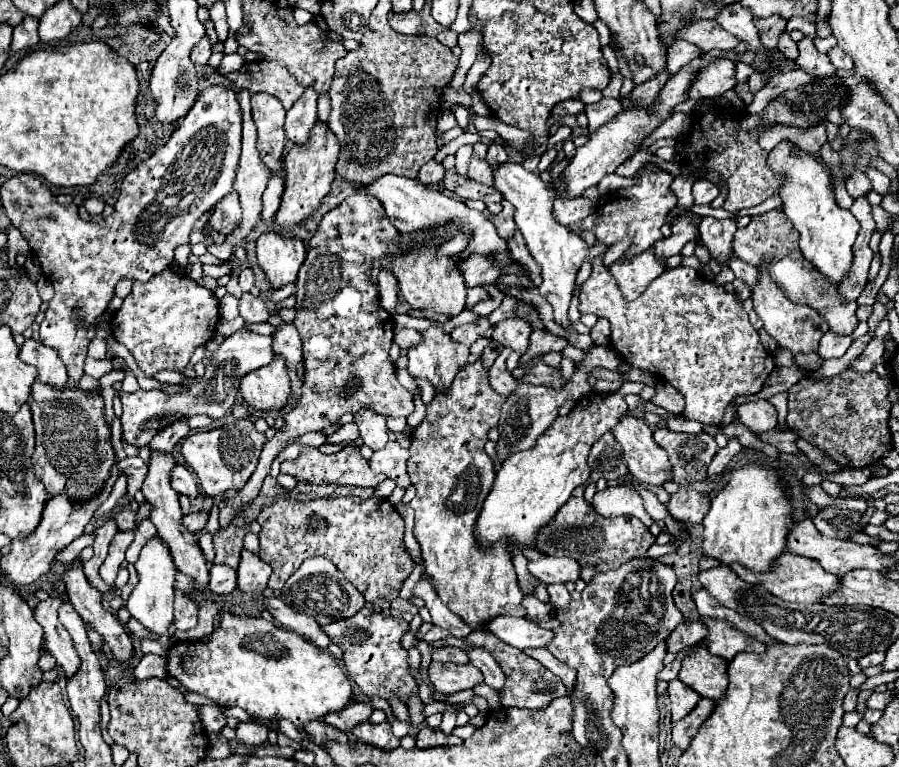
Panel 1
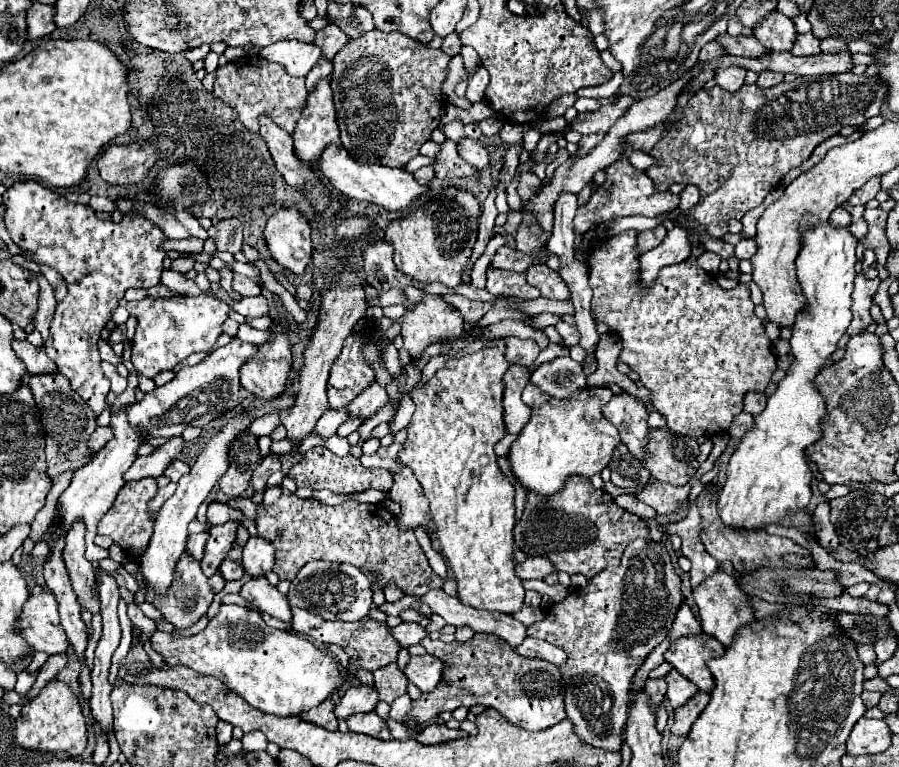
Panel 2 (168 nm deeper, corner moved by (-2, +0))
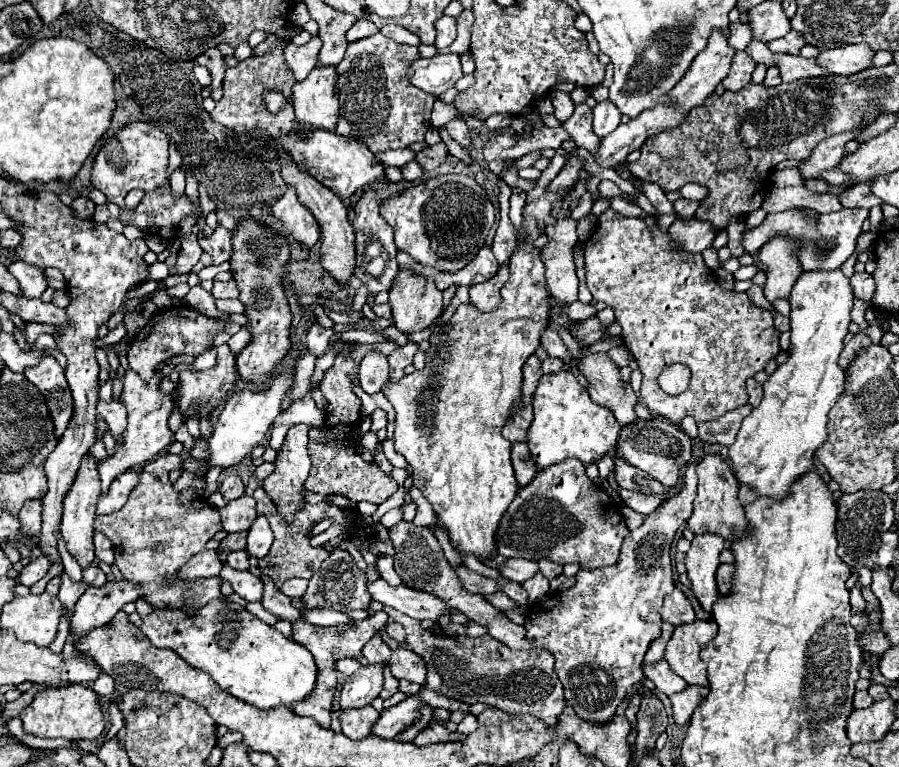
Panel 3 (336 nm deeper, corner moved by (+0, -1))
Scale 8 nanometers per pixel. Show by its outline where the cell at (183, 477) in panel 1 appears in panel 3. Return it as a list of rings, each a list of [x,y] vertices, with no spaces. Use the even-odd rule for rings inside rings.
[[[163,453],[163,455],[157,455],[155,459],[151,459],[151,461],[147,461],[143,465],[143,471],[155,471],[155,469],[165,469],[165,471],[183,469],[183,463],[181,463],[181,457],[179,455]]]

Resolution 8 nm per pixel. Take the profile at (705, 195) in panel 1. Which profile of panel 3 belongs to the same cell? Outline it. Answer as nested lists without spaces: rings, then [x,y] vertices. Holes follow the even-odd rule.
[[[679,199],[679,201],[673,203],[673,207],[675,207],[675,211],[679,211],[679,217],[691,219],[691,217],[695,217],[695,211],[697,211],[699,203],[697,201],[689,201],[689,199]]]

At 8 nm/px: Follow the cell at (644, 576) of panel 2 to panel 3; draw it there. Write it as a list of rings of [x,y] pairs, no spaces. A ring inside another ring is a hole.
[[[697,461],[689,463],[681,491],[665,499],[651,515],[645,517],[641,527],[637,527],[625,537],[619,563],[611,567],[579,571],[577,583],[571,589],[565,589],[561,593],[551,593],[527,611],[527,619],[523,625],[525,637],[533,641],[533,647],[549,649],[555,655],[555,671],[557,671],[559,681],[565,687],[565,699],[581,719],[595,721],[595,723],[609,721],[615,715],[617,705],[625,699],[627,689],[645,679],[641,671],[643,657],[651,641],[661,635],[663,621],[661,621],[659,609],[663,605],[663,597],[675,589],[669,549],[671,549],[677,529],[687,523],[693,511],[693,499],[697,491],[695,467],[697,467]]]

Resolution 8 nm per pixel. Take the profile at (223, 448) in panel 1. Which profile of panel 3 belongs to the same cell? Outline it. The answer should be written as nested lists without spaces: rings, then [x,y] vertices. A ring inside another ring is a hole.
[[[227,475],[227,477],[223,479],[223,483],[219,485],[219,493],[223,495],[225,501],[233,501],[233,499],[243,497],[245,485],[243,485],[243,481],[241,481],[239,475]]]

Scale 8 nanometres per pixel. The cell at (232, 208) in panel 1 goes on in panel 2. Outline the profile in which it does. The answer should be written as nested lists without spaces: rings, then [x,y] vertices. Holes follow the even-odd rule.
[[[239,218],[221,220],[217,226],[209,228],[207,234],[211,238],[215,238],[217,250],[221,250],[221,252],[237,254],[243,246],[243,224],[239,222]]]

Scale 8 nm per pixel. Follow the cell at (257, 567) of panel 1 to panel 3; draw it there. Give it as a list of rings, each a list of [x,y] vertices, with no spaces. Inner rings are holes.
[[[259,515],[249,529],[247,551],[249,551],[249,555],[255,555],[257,559],[263,559],[267,555],[271,543],[273,543],[273,531],[269,527],[269,521],[267,521],[265,515]]]

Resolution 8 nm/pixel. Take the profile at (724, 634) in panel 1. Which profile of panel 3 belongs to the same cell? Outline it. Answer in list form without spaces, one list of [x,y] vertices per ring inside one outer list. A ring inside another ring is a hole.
[[[715,533],[695,535],[691,549],[685,553],[687,575],[693,583],[693,593],[701,601],[705,611],[711,611],[715,599],[719,599],[715,571],[719,567],[719,553],[725,547],[725,539]]]

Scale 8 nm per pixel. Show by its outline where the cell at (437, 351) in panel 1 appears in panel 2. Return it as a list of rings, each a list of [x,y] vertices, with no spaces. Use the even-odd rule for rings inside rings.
[[[427,296],[409,308],[401,322],[403,348],[413,360],[421,360],[423,352],[441,340],[455,340],[463,334],[463,318],[453,306],[439,296]]]

